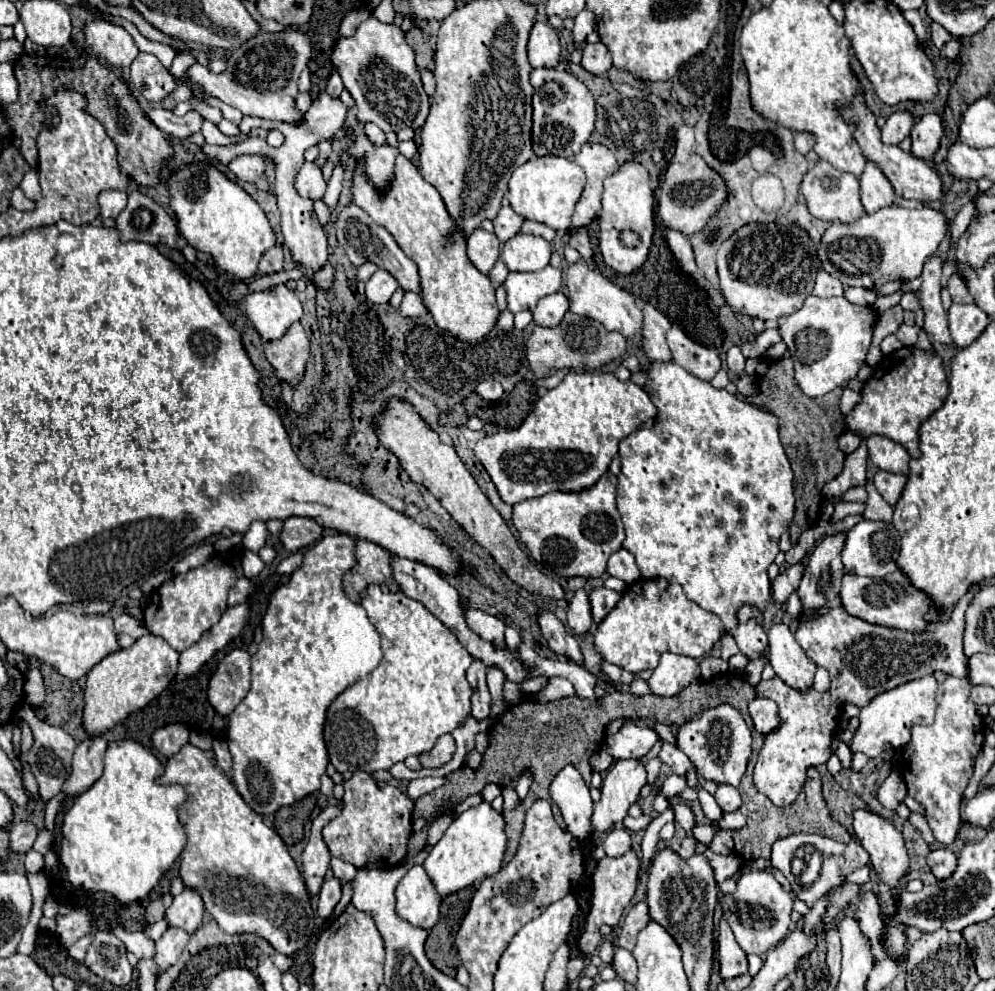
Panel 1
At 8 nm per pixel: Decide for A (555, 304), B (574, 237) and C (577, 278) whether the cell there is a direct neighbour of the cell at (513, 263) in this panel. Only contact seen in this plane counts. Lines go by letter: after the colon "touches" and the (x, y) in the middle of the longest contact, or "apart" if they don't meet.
A: apart
B: apart
C: apart

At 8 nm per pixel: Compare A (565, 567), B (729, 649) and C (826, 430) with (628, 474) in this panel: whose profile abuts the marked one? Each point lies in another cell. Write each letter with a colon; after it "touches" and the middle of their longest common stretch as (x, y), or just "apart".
A: touches (618, 511)
B: touches (733, 639)
C: touches (781, 442)

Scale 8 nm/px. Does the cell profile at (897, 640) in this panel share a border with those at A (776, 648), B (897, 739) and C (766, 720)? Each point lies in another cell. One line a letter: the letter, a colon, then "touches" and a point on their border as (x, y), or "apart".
A: touches (804, 651)
B: touches (894, 687)
C: touches (778, 711)

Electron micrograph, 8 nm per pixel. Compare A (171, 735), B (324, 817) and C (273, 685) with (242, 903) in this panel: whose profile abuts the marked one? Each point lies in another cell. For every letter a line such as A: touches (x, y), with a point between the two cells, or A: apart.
A: touches (178, 751)
B: touches (304, 882)
C: touches (243, 799)

